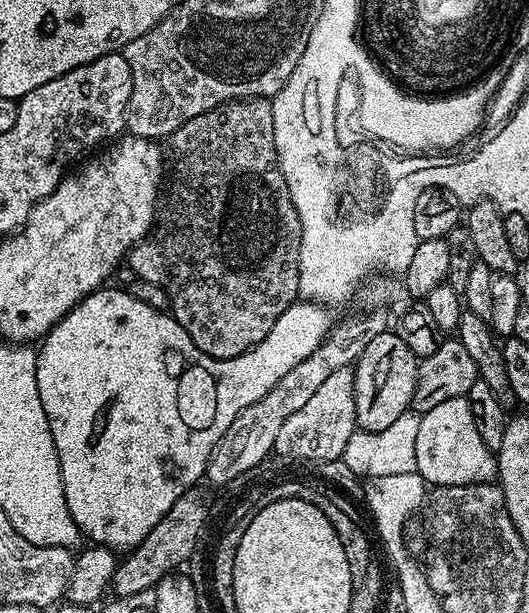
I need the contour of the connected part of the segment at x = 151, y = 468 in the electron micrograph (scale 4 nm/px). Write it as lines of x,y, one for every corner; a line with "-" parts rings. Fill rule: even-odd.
103,286
97,292
85,296
41,341
37,349
36,390
40,390
40,406
44,406
44,414
52,430
52,442
56,442
56,454
60,458
60,478
64,482
64,498
79,533
85,539
86,536
90,539
87,541
103,548
129,550
148,538
152,526
156,526
156,522
160,522
160,518
164,518
164,514
172,510
172,502
176,502
176,498
197,485
194,483
205,475
216,442
220,442
220,438
226,433
228,426
236,422
238,415
248,406
252,406
252,402
260,402
260,398
264,398
264,394
268,394
268,390
272,390
272,386
276,386
280,378
288,374
288,370
307,360
324,343
331,327
331,309
324,304
295,302
288,310
284,310
284,314
280,314
280,318
276,318
276,326
268,330
268,338
261,340
255,348
249,348
236,358
217,360
199,351
196,342
188,338
188,330
184,330
184,326
180,326
180,322
176,322
176,318
169,311
148,306
148,302
140,302
140,298
136,298
129,290
122,289
121,292
118,288
109,287

